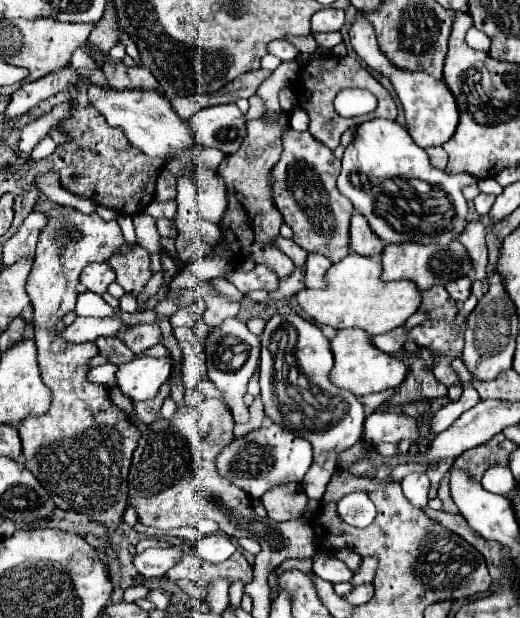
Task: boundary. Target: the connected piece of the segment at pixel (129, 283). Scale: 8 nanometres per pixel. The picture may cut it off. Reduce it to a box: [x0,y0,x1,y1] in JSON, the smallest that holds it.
[109,244,153,298]

